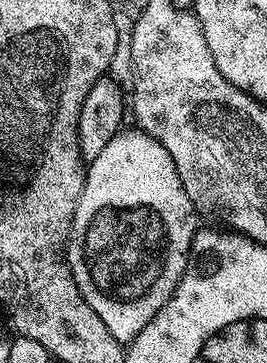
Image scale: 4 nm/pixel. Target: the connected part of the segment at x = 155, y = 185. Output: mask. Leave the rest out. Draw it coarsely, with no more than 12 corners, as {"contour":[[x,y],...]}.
{"contour":[[137,127],[88,162],[67,246],[122,343],[167,303],[198,214]]}

